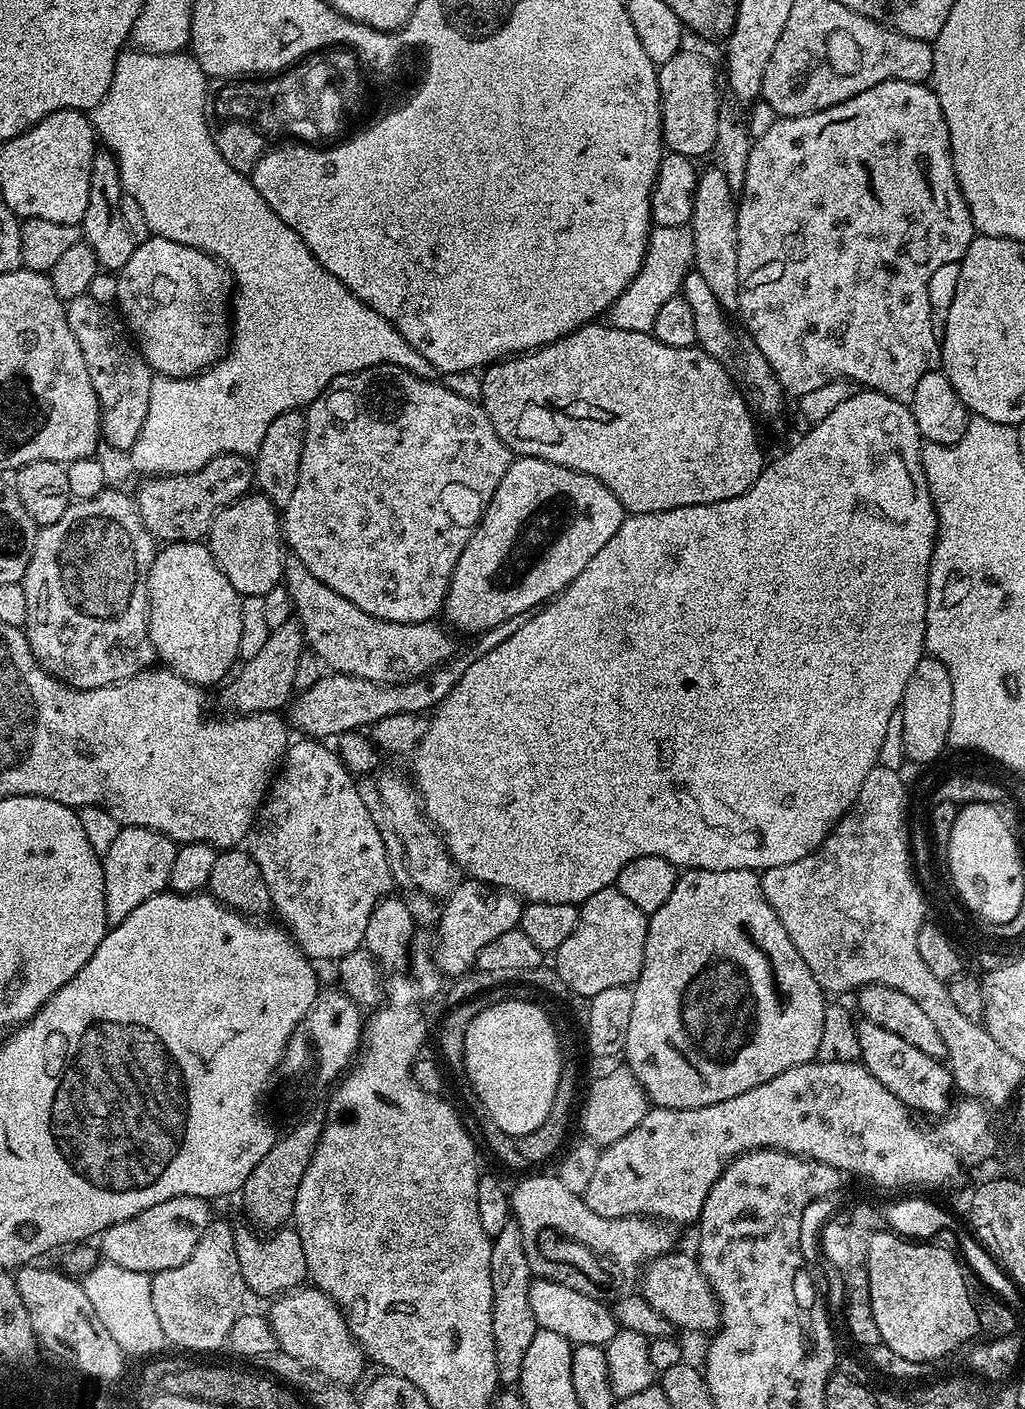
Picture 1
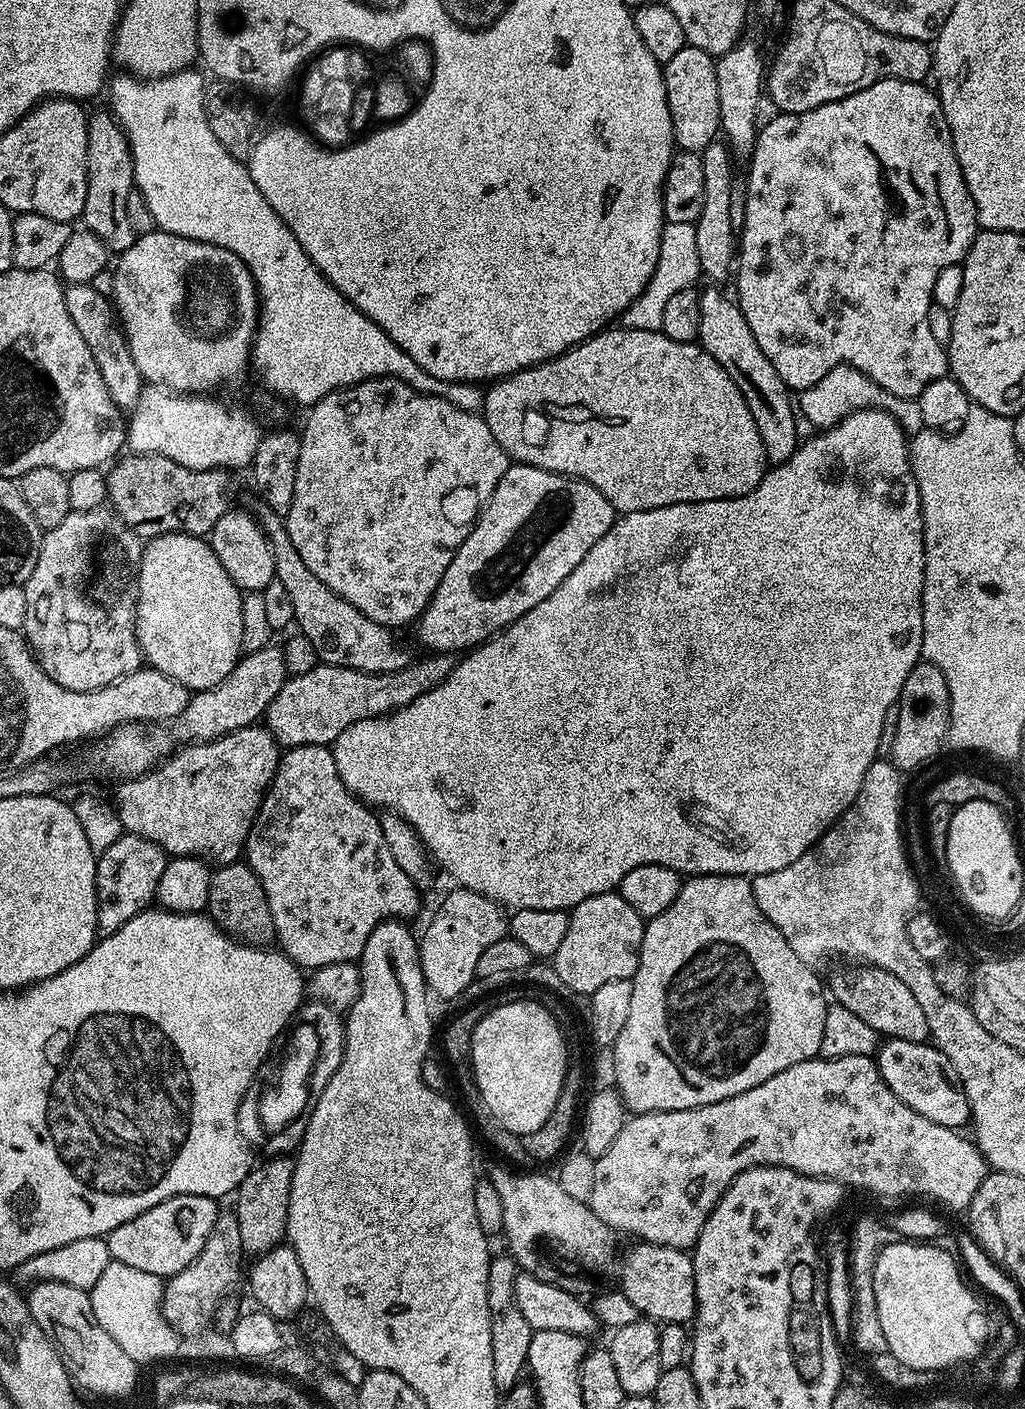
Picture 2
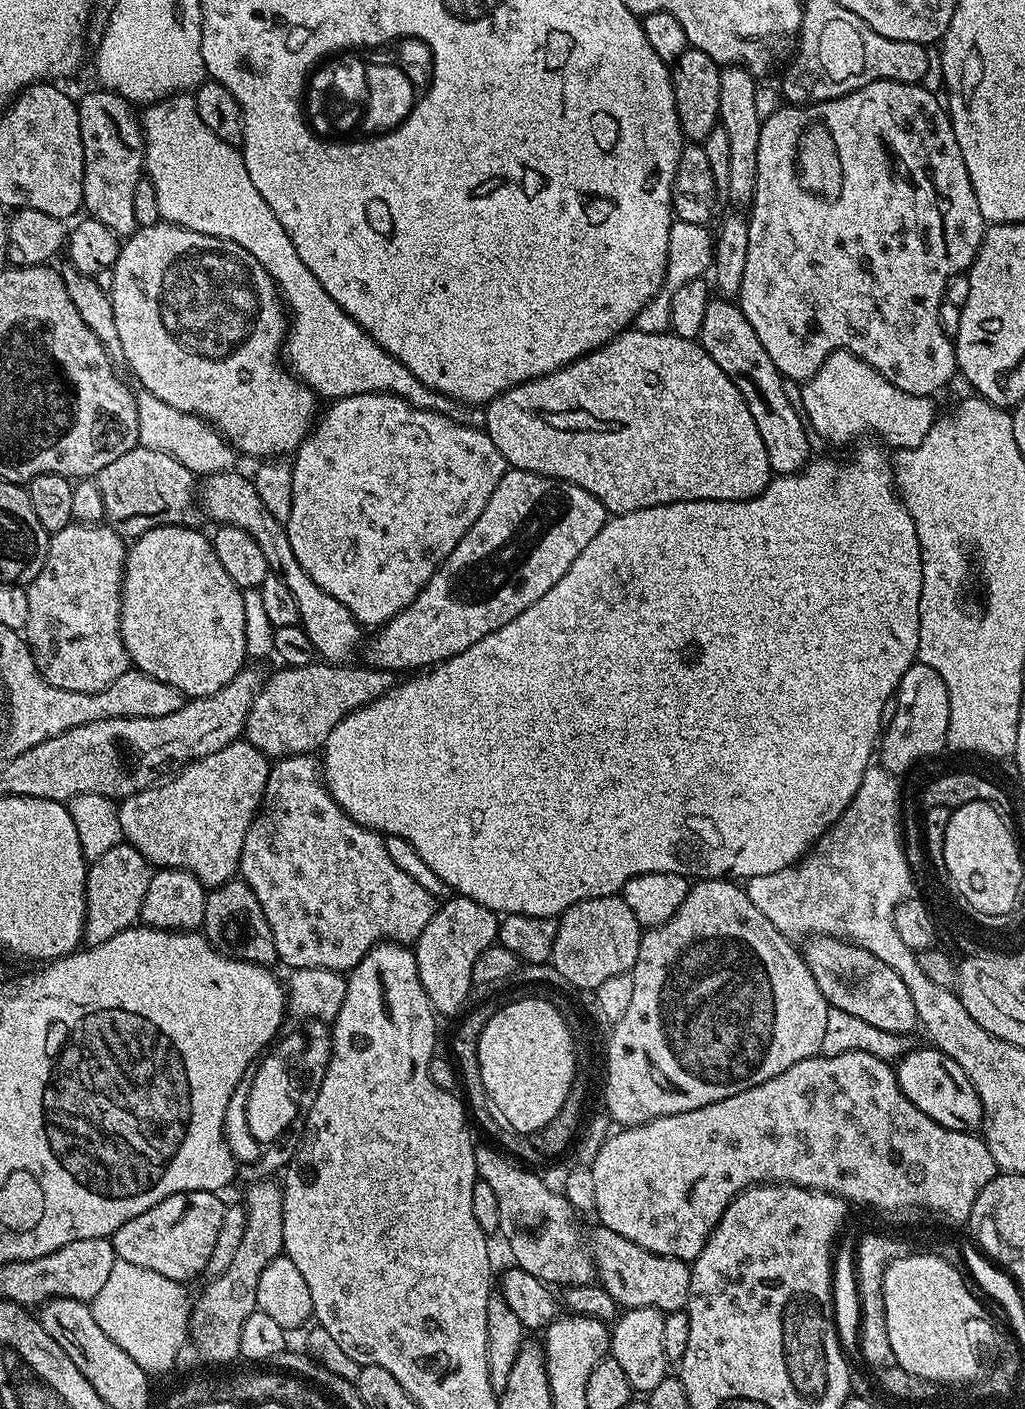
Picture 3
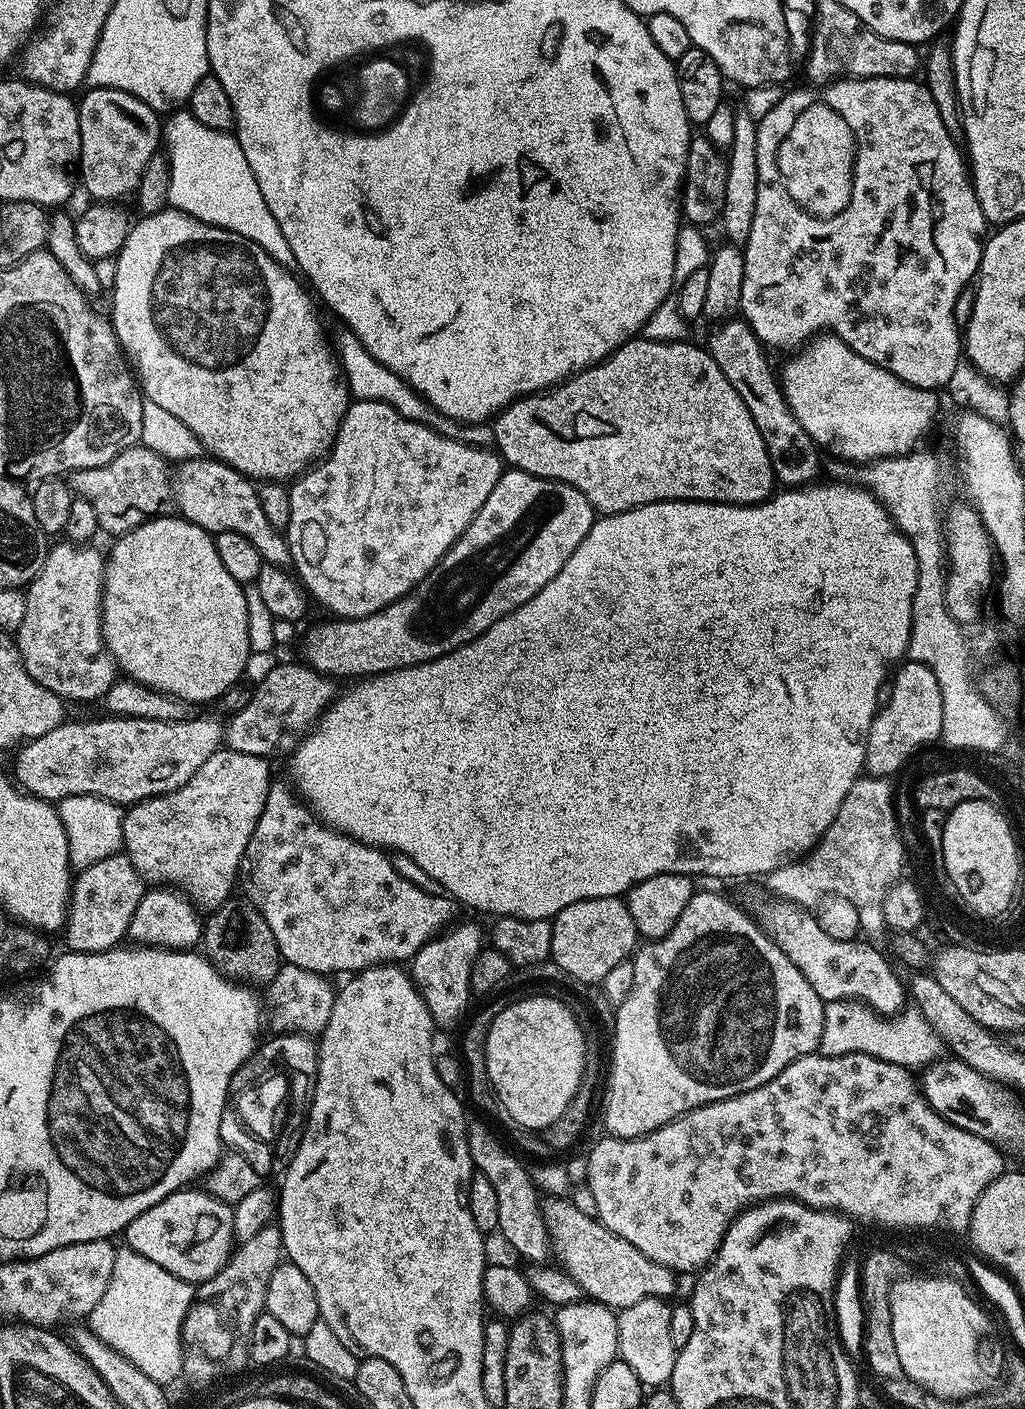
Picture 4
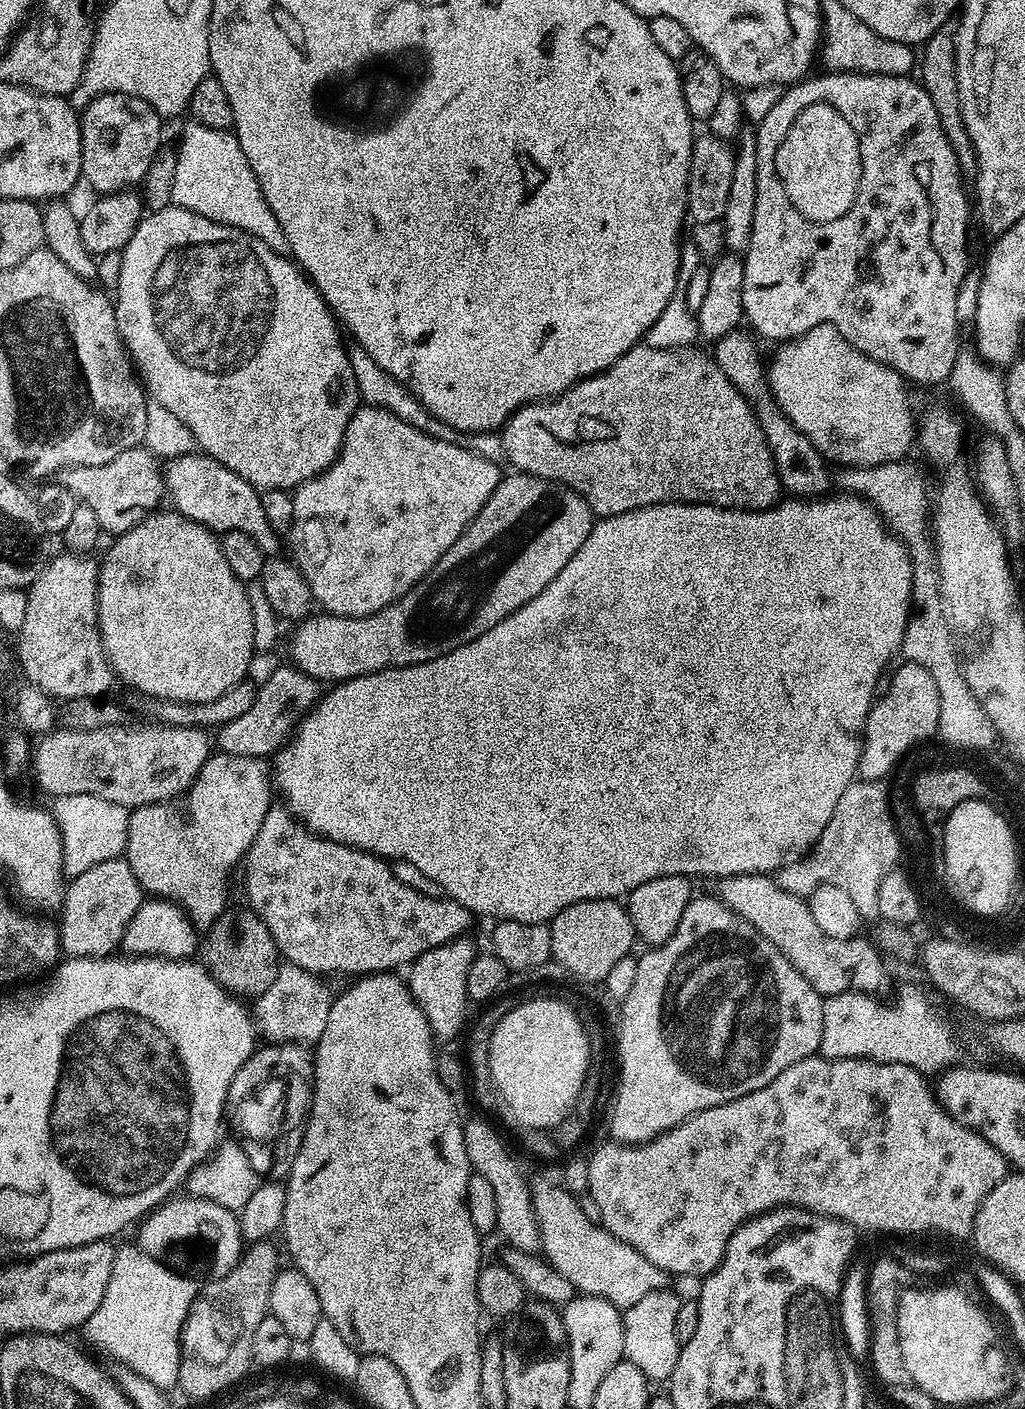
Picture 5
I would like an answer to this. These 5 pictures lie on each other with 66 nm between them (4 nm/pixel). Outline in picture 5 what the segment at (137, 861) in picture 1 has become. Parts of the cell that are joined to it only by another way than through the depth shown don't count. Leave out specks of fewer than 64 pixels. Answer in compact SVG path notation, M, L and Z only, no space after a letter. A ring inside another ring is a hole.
M124 858L98 862L98 866L90 866L90 870L71 877L64 890L64 902L58 909L61 953L68 958L113 955L123 945L126 926L130 926L130 918L134 918L145 899L144 889L140 887L138 878L134 878L134 870L130 870L128 861Z

